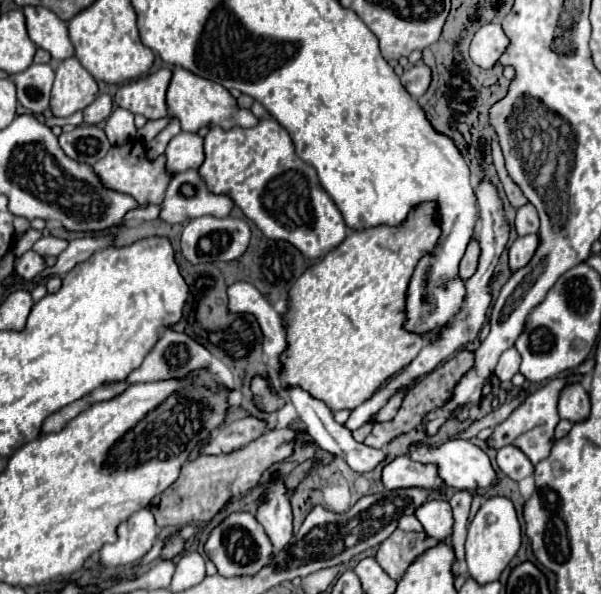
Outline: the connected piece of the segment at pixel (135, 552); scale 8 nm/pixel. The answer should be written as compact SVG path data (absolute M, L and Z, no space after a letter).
M139 509L129 519L119 523L117 541L107 543L99 549L99 563L103 567L119 567L137 563L151 547L157 537L157 523L149 509Z

